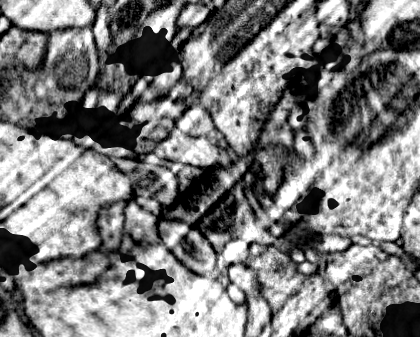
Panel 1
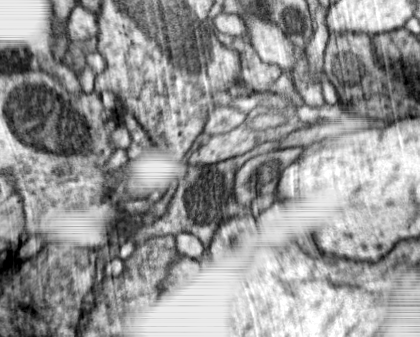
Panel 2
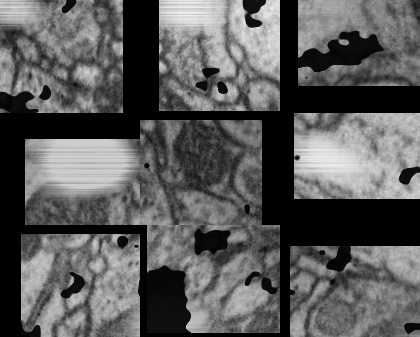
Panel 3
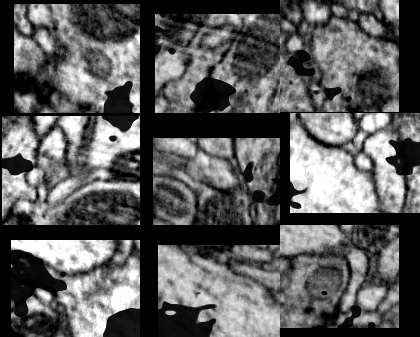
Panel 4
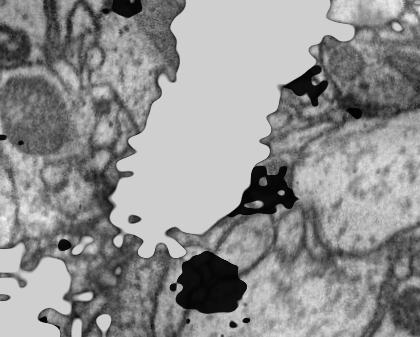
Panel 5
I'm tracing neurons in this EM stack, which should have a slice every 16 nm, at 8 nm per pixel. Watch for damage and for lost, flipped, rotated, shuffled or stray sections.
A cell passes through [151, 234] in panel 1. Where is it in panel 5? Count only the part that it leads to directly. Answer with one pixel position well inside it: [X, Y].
[289, 231]

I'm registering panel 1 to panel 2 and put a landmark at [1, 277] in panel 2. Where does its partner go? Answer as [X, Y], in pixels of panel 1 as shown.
[417, 266]

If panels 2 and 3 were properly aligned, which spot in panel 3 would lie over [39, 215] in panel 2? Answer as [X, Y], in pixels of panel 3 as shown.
[29, 84]

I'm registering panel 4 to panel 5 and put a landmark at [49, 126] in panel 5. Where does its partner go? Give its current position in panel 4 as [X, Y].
[97, 13]

